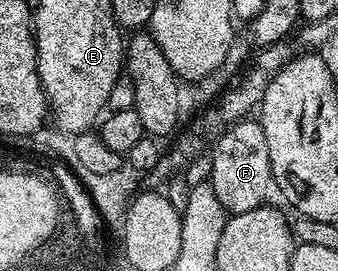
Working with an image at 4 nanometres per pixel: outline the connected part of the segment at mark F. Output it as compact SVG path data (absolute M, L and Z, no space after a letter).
M236 119L226 132L222 133L209 154L211 177L209 183L217 200L229 214L248 212L264 207L267 191L272 191L269 145L265 143L265 130L258 119Z

